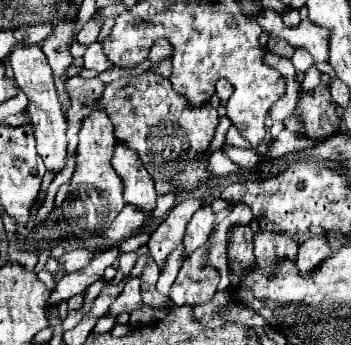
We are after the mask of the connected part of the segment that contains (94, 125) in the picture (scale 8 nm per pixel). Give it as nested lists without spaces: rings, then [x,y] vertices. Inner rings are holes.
[[[92,108],[92,112],[82,120],[80,144],[76,148],[76,170],[70,178],[70,192],[60,206],[68,216],[102,216],[102,232],[112,224],[116,214],[126,204],[122,198],[122,180],[110,166],[114,144],[116,136],[110,118],[100,108]]]

